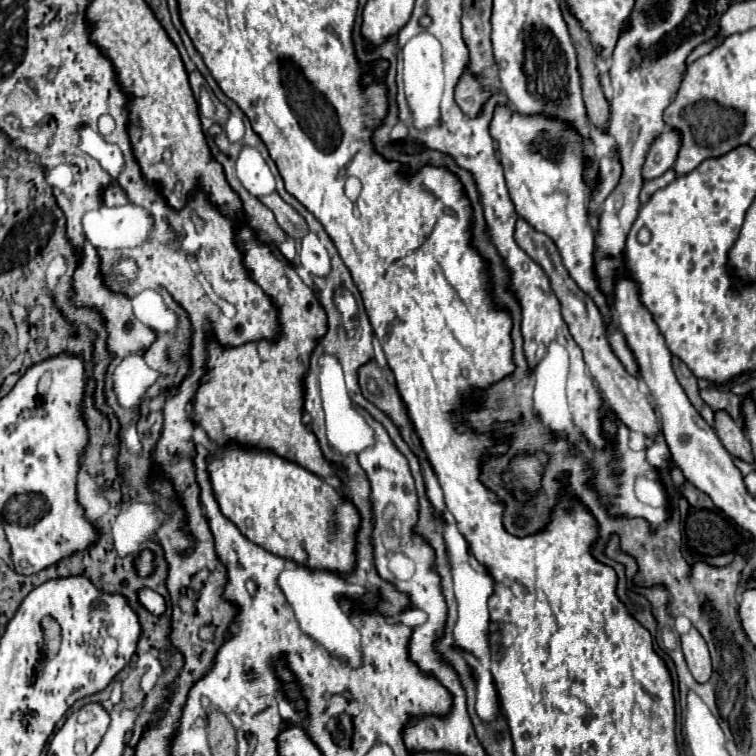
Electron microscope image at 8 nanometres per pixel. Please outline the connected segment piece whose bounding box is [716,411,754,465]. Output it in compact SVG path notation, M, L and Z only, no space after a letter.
M724 411L716 413L716 433L732 457L738 457L738 459L754 465L750 441L746 439L742 427L736 421L732 421L728 417L728 413L724 413Z

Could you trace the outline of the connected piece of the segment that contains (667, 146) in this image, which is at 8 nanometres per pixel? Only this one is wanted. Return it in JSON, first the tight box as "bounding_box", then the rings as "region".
{"bounding_box":[642,129,680,179],"region":[[[666,129],[652,143],[652,147],[646,155],[646,161],[644,161],[644,167],[642,167],[644,179],[656,179],[656,177],[664,175],[668,169],[672,169],[678,149],[680,149],[680,135],[672,129]]]}

